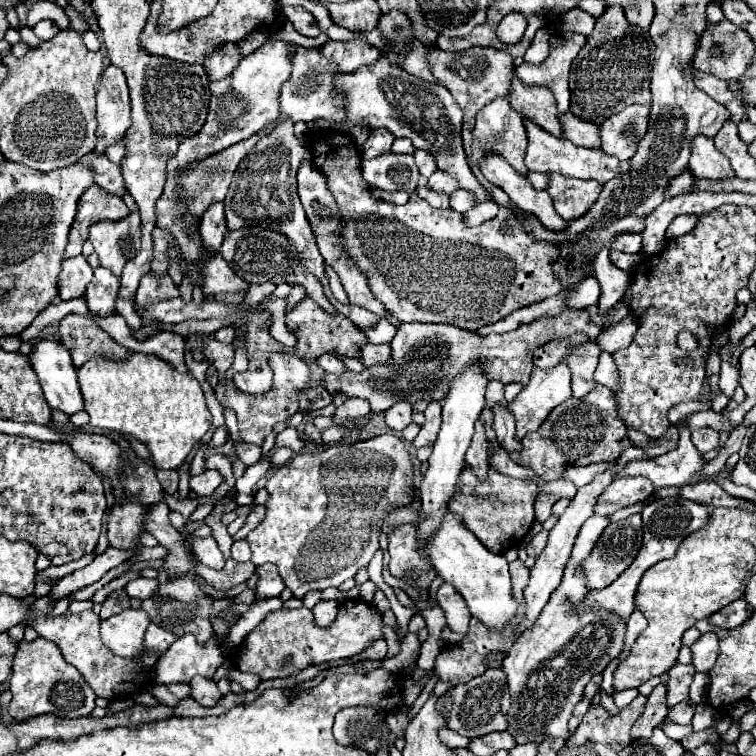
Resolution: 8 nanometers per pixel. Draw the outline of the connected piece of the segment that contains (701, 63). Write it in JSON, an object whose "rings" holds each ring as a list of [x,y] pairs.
{"rings":[[[723,19],[701,35],[693,67],[721,79],[735,79],[743,75],[753,53],[755,43],[745,29]]]}

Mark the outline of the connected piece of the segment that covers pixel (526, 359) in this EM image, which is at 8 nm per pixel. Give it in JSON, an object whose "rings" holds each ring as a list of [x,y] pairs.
{"rings":[[[565,311],[553,319],[539,319],[527,325],[519,325],[515,331],[503,335],[487,335],[481,337],[477,333],[469,333],[467,329],[457,329],[455,325],[425,325],[419,322],[402,322],[397,329],[395,339],[391,341],[391,363],[371,367],[369,371],[345,371],[345,373],[325,373],[323,387],[329,395],[343,393],[347,397],[367,399],[371,405],[371,413],[385,413],[397,401],[441,401],[445,391],[449,391],[449,381],[457,377],[457,373],[469,365],[469,361],[485,361],[485,375],[489,381],[507,383],[529,383],[529,375],[533,369],[533,351],[553,339],[565,339],[573,333],[583,333],[589,341],[595,341],[601,329],[591,323],[589,315],[581,311]]]}

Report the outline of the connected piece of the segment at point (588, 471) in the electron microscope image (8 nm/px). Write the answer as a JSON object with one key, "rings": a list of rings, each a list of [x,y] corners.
{"rings":[[[617,461],[613,463],[593,463],[593,465],[585,465],[585,467],[569,467],[565,469],[565,473],[561,475],[561,479],[571,481],[577,489],[587,485],[589,481],[593,481],[593,477],[597,477],[597,473],[605,473],[605,469],[611,469]]]}

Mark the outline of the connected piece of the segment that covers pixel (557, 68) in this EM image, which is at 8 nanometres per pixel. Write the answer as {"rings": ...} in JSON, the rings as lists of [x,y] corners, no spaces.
{"rings":[[[559,31],[551,35],[551,53],[543,65],[521,63],[515,73],[527,85],[545,85],[553,91],[559,113],[567,113],[571,107],[569,71],[571,63],[585,45],[585,35],[573,31]]]}

